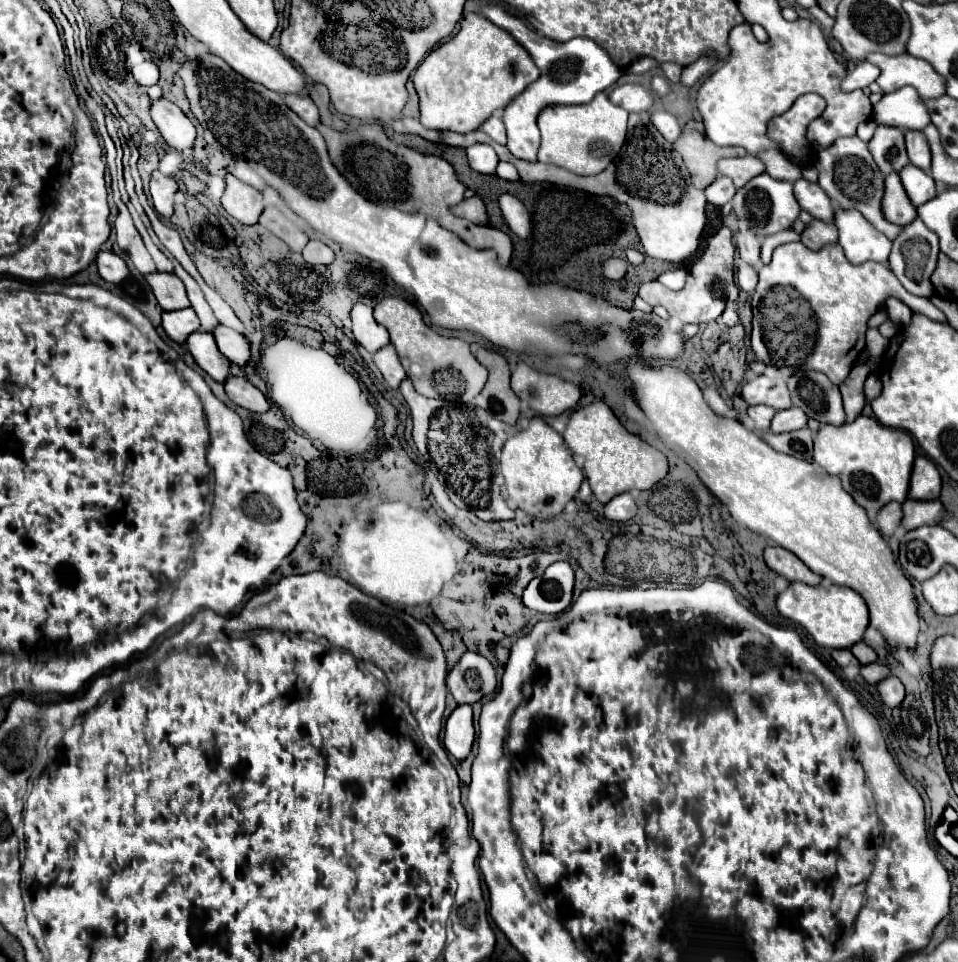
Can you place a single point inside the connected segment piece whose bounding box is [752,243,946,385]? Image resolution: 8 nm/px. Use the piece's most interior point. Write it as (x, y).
(822, 326)

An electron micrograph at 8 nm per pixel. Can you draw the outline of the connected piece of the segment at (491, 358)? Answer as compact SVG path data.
M472 345L470 351L488 369L488 381L476 397L476 405L490 415L496 415L500 421L514 425L520 415L520 399L510 389L510 371L506 359L498 353L486 351L480 345Z

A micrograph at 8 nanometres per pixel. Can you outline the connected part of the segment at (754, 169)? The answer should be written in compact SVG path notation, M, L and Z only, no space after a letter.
M752 155L736 157L736 159L720 159L718 161L718 173L730 177L734 181L736 189L740 189L752 177L764 173L764 165L760 161L756 161L756 157L752 157Z

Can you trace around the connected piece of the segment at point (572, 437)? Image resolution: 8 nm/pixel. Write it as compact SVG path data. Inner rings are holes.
M592 403L574 411L562 437L572 453L584 457L584 477L600 503L608 503L624 491L652 489L668 473L666 457L640 437L628 433L606 403Z

